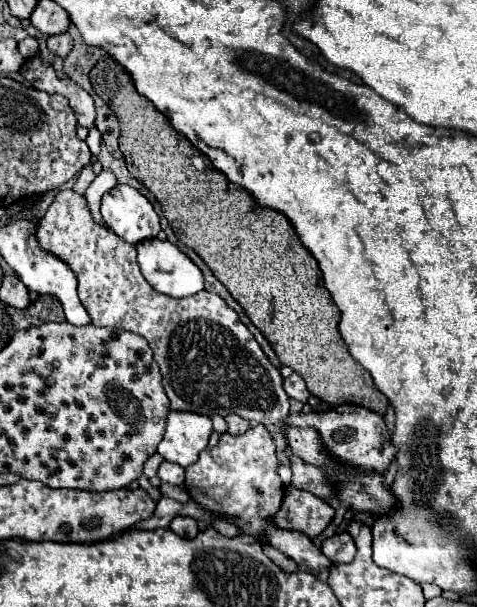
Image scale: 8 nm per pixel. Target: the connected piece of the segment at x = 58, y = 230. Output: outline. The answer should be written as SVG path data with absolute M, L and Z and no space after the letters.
M67 189L59 191L55 201L51 203L49 211L43 215L39 229L37 229L39 245L63 259L75 273L79 281L79 297L85 309L91 315L91 323L97 327L117 327L131 333L141 335L149 341L149 347L155 353L155 361L161 367L165 393L171 401L171 409L181 411L195 411L201 415L239 415L251 425L283 425L289 415L289 397L283 391L283 377L281 373L269 363L249 329L239 321L237 313L217 295L211 291L199 291L189 295L187 299L173 299L167 295L157 293L141 275L137 265L135 245L121 241L111 229L97 225L89 211L85 199Z

